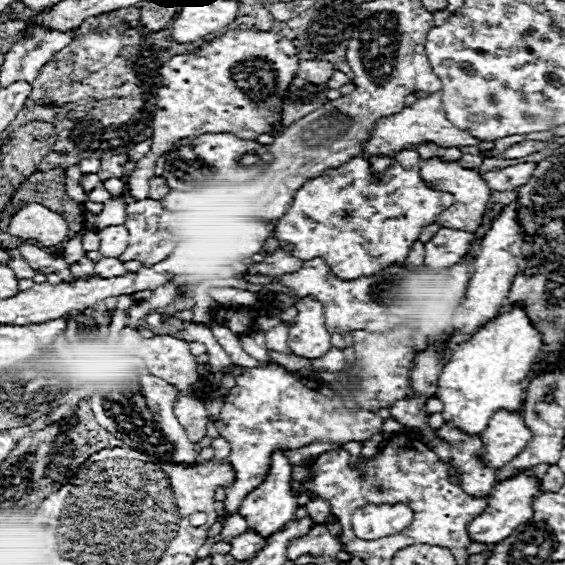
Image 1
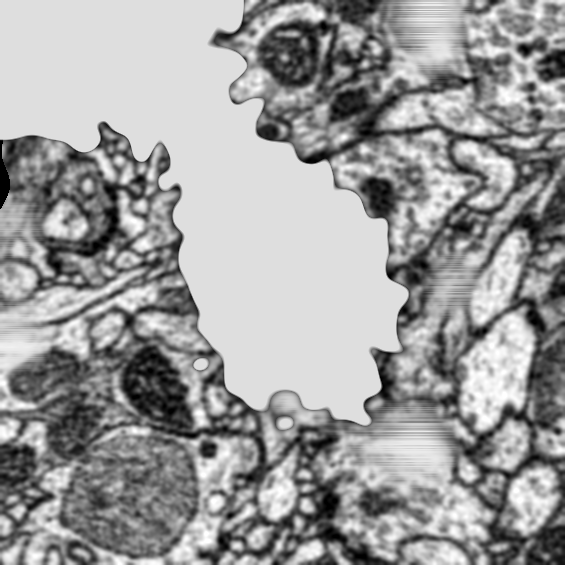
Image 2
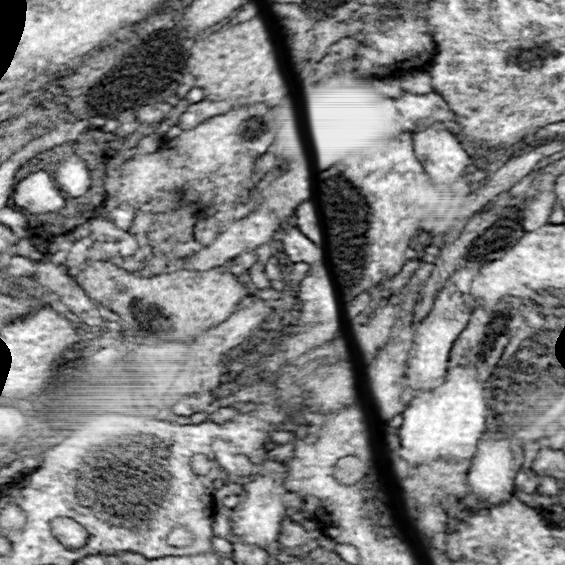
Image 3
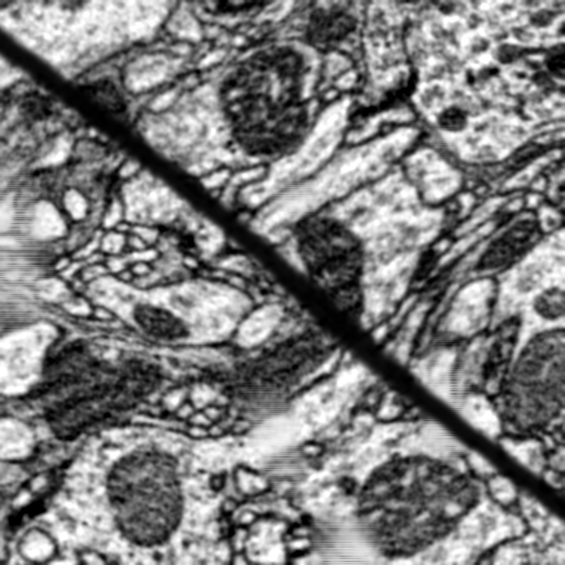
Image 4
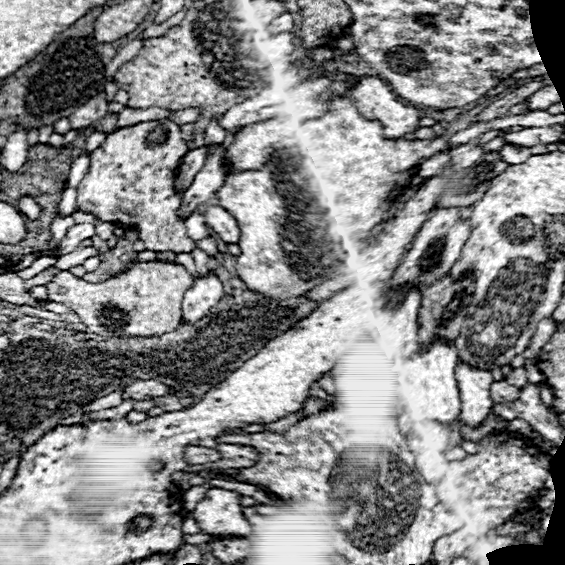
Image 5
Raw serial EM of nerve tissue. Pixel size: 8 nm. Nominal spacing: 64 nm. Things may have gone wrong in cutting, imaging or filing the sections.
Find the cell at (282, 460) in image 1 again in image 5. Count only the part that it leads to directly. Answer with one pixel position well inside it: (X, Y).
(219, 515)

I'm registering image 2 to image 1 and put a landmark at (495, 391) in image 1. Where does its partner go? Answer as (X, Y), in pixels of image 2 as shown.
(504, 378)

